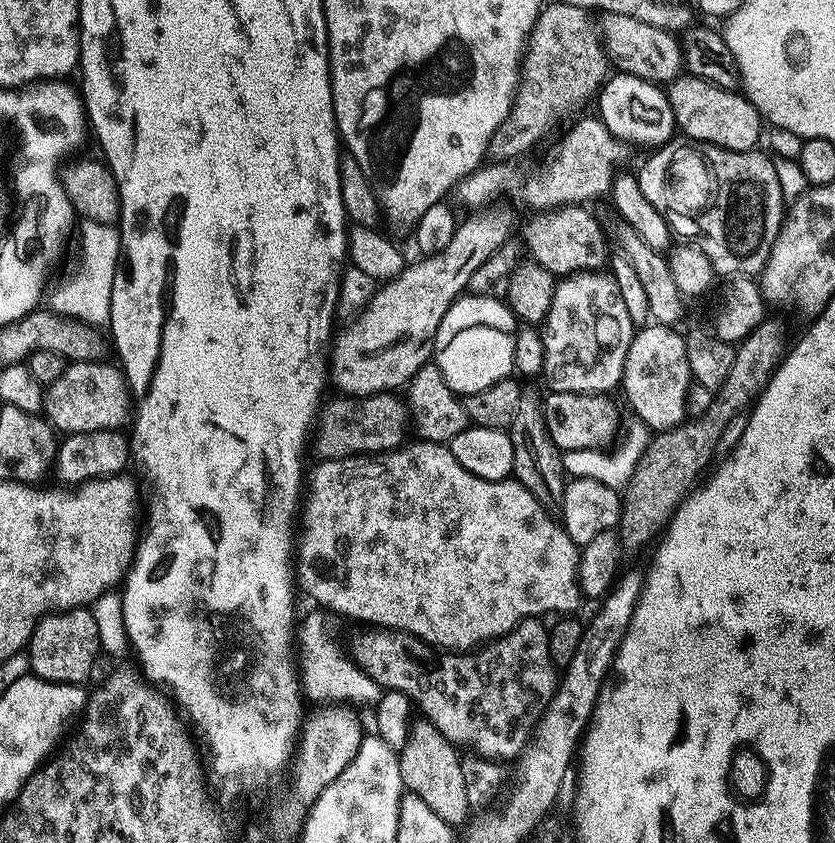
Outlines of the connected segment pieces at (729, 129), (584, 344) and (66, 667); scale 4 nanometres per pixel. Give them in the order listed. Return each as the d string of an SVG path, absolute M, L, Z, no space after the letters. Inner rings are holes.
M683 74L672 85L667 85L666 95L676 119L676 128L684 131L689 141L713 144L735 152L750 152L761 142L762 117L747 96L736 90L719 88L701 76Z
M588 278L557 279L554 302L550 302L550 314L542 325L546 350L543 379L554 392L595 396L611 393L611 388L623 381L634 325L615 280L584 279Z
M84 606L47 613L37 622L26 645L31 675L53 680L56 684L83 685L96 664L96 655L101 655L101 652L94 614Z

